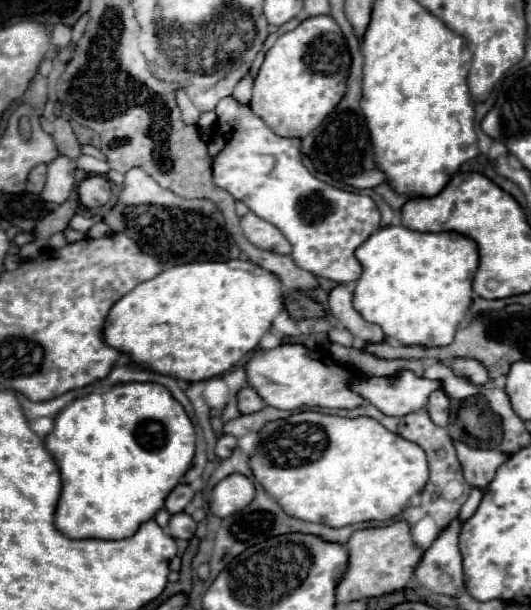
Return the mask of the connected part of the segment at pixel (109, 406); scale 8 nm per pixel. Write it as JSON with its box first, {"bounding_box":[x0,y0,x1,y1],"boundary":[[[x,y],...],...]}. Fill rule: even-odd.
{"bounding_box":[46,382,196,540],"boundary":[[[156,382],[118,384],[118,386],[114,386],[112,390],[108,390],[104,394],[88,394],[84,398],[74,400],[70,406],[66,406],[56,416],[54,430],[46,436],[46,448],[58,460],[58,468],[60,468],[60,476],[62,476],[62,494],[60,494],[60,500],[58,500],[58,508],[56,508],[56,516],[54,516],[54,526],[62,534],[66,534],[68,538],[104,538],[104,540],[130,538],[132,534],[136,534],[136,530],[140,528],[142,522],[148,522],[148,520],[152,520],[156,516],[156,512],[164,506],[166,496],[182,480],[182,476],[186,474],[186,470],[190,468],[192,458],[194,458],[194,442],[196,442],[196,432],[194,432],[194,426],[192,426],[186,410],[170,394],[170,390],[166,390],[164,386],[160,386]]]}

